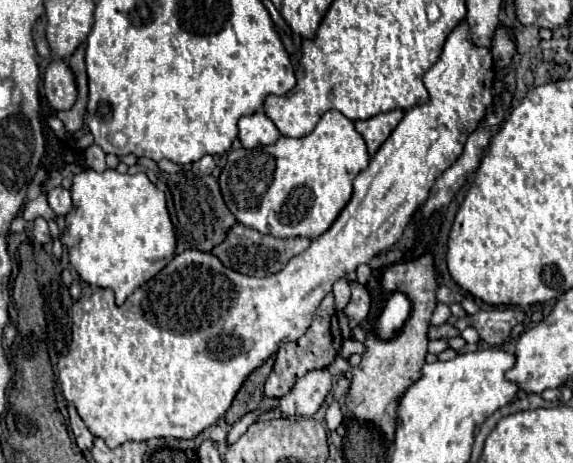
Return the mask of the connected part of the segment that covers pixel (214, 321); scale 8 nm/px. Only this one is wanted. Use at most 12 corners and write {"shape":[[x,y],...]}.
{"shape":[[468,23],[332,227],[268,277],[178,253],[74,301],[62,395],[192,439],[388,251],[492,103]]}

